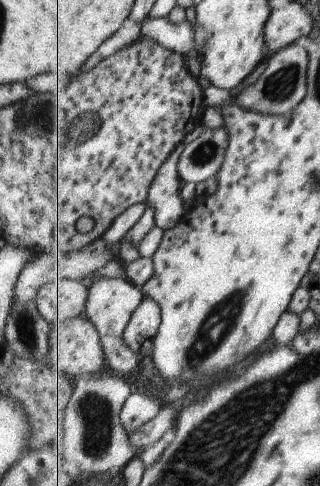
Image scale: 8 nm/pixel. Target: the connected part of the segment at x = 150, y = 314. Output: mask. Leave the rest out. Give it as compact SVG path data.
M146 297L125 331L127 346L141 357L153 355L155 336L162 322L161 304Z

